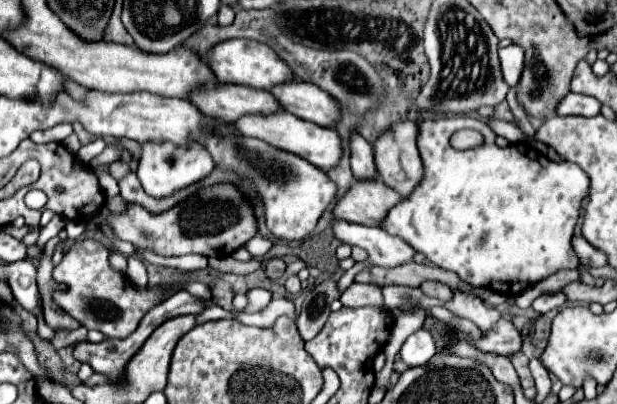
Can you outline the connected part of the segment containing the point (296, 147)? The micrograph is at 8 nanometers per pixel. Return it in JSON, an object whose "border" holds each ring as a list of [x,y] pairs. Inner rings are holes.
{"border":[[[277,111],[271,115],[257,115],[257,113],[243,115],[243,117],[239,117],[239,121],[231,123],[231,127],[243,137],[255,137],[255,139],[269,143],[271,147],[277,147],[287,153],[295,153],[295,155],[303,157],[305,161],[311,161],[311,165],[315,165],[323,171],[331,169],[341,157],[341,139],[339,139],[339,135],[333,133],[333,129],[311,125],[311,121],[303,121],[287,111]]]}

